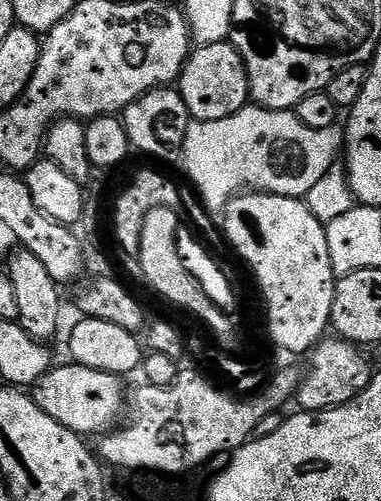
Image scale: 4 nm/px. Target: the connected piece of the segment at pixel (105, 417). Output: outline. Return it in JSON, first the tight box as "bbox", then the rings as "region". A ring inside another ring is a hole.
{"bbox":[32,362,127,437],"region":[[[66,362],[66,367],[54,366],[32,388],[33,400],[47,413],[47,417],[55,417],[59,425],[71,429],[82,437],[100,437],[114,426],[117,414],[122,414],[127,403],[127,390],[122,376],[103,373],[99,369],[80,367],[78,363]]]}

